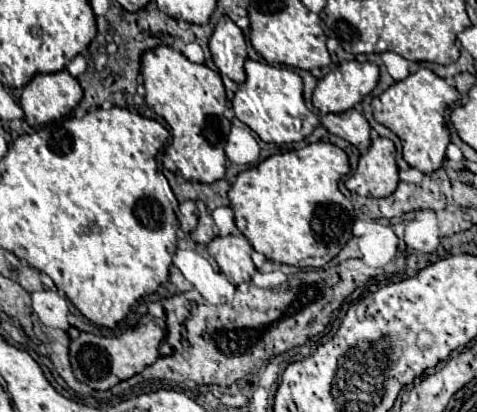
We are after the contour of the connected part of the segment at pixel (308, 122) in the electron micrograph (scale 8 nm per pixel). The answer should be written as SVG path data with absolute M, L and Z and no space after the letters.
M246 60L244 70L246 70L246 80L240 84L232 100L236 118L248 128L252 128L262 142L290 144L290 142L302 142L304 138L308 138L312 130L320 124L320 120L304 104L302 78L288 68L262 64L254 60Z

